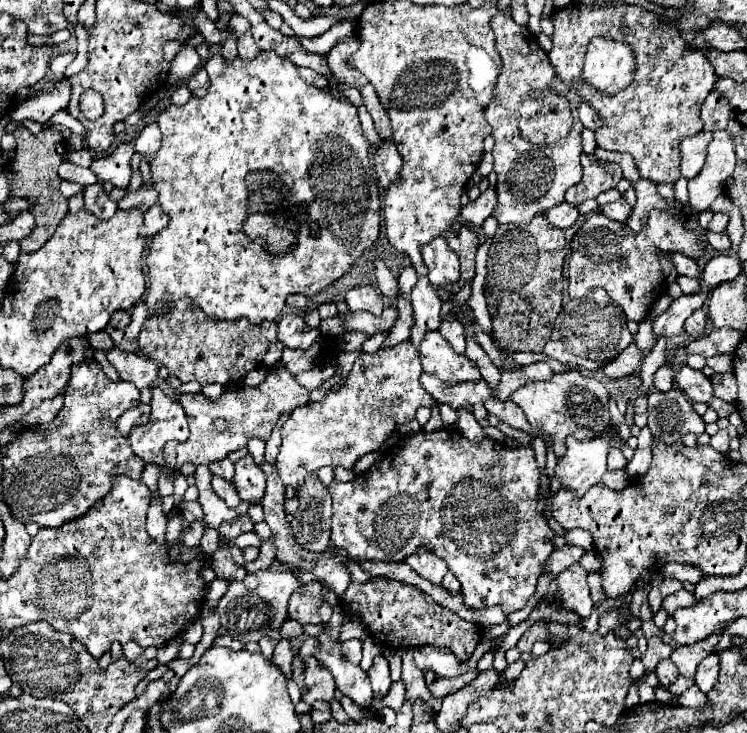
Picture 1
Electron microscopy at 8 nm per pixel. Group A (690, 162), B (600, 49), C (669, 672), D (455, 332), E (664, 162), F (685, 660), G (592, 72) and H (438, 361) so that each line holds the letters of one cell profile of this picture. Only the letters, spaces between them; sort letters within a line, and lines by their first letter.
A
B G
C
D
E
F
H

